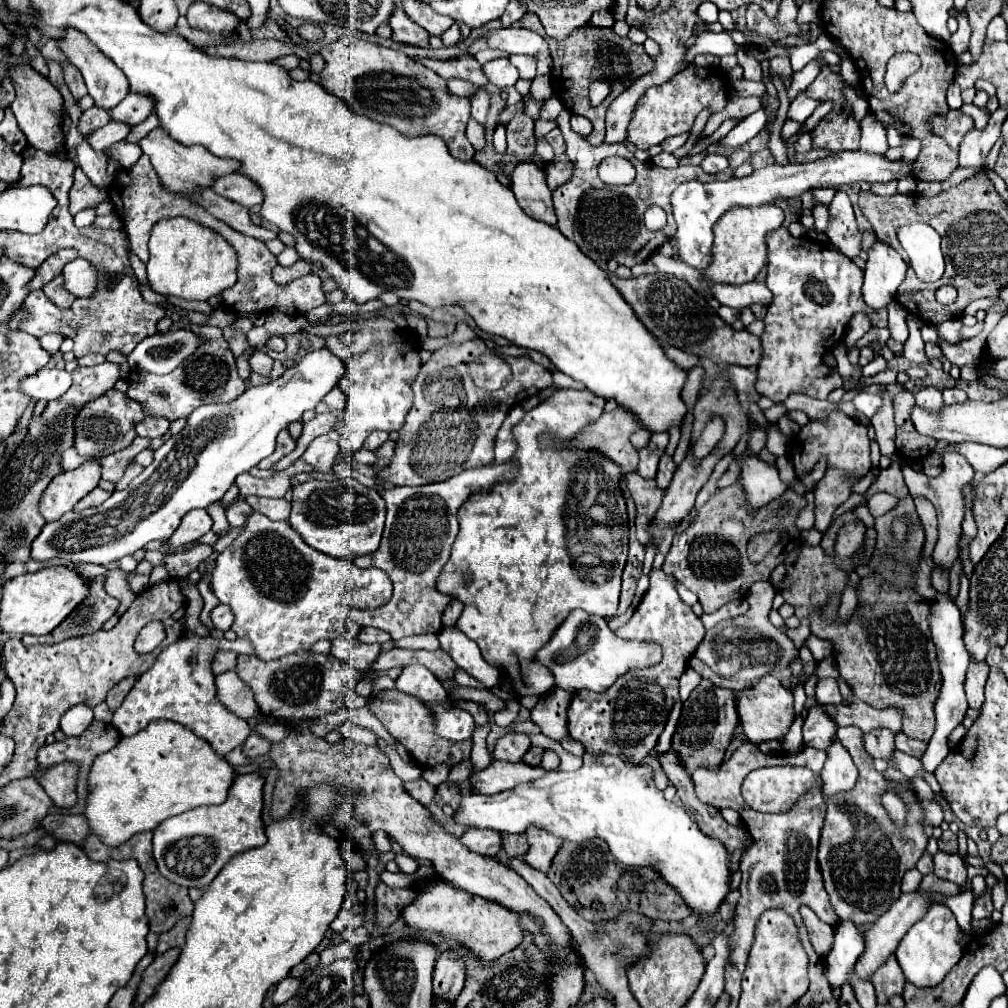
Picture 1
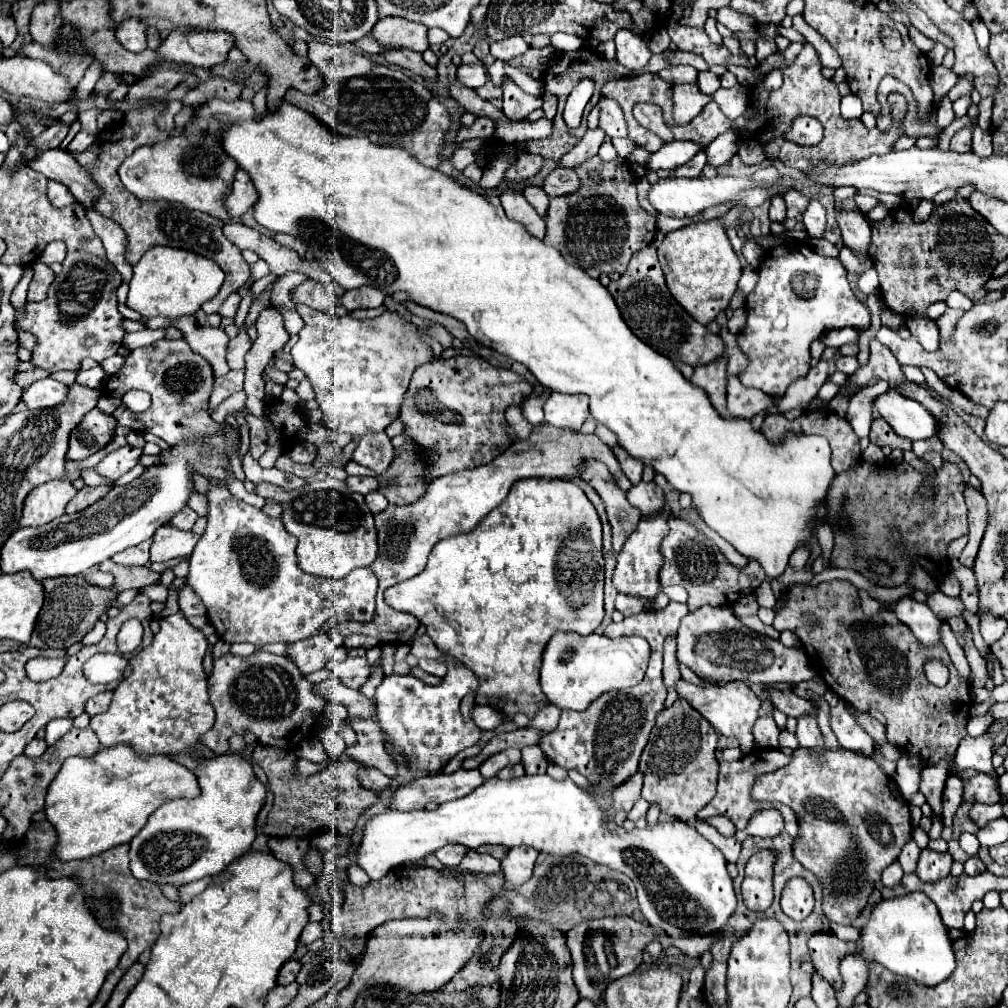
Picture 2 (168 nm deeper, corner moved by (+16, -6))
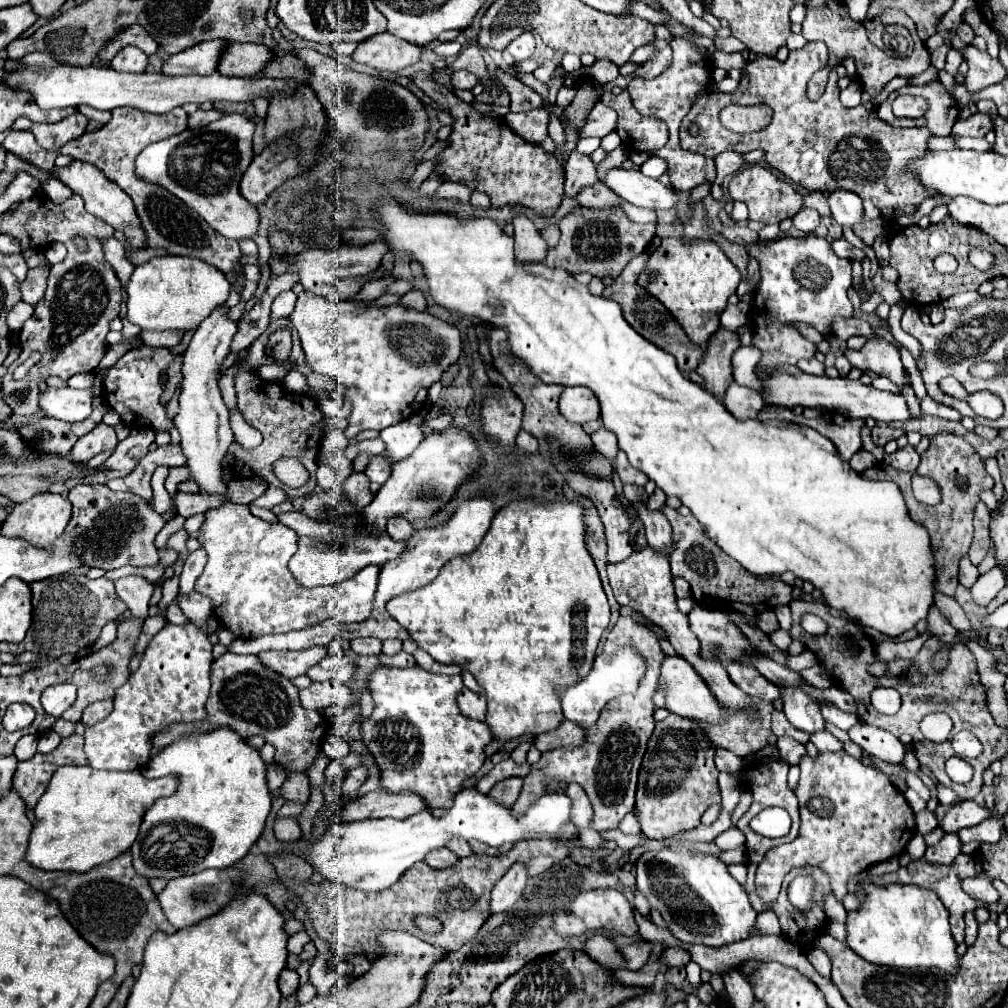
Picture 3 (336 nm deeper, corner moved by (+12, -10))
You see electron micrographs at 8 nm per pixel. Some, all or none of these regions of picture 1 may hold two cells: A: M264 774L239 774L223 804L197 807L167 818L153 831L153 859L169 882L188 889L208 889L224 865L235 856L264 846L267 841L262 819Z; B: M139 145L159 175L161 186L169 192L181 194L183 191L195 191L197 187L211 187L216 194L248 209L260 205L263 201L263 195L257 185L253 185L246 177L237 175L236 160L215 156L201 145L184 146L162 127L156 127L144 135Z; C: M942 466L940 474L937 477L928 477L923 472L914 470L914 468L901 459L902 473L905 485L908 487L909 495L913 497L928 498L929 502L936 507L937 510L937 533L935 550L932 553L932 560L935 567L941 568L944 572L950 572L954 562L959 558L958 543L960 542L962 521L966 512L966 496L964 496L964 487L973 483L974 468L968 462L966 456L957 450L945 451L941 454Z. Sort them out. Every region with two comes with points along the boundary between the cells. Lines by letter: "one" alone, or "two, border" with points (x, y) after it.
A: one
B: two, border (236, 173), (231, 172), (220, 175), (211, 186)
C: one

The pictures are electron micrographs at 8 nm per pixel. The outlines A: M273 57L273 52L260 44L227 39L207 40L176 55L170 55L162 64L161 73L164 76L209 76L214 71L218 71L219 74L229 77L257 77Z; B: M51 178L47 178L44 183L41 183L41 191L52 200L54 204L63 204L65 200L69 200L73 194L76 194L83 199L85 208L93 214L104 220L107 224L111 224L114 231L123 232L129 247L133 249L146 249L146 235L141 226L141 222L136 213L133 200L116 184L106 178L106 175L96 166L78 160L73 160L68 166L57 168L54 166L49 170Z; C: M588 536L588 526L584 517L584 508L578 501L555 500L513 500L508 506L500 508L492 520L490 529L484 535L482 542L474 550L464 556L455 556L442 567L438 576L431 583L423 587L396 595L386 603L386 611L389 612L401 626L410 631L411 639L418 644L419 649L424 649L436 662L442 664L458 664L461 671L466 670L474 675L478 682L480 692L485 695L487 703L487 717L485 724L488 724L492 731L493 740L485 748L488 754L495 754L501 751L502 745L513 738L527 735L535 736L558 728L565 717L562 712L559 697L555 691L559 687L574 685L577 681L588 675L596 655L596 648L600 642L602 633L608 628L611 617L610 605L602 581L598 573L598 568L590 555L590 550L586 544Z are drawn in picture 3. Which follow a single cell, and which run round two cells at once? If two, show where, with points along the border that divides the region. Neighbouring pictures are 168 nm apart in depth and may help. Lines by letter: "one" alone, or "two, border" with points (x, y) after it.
A: two, border (228, 41), (217, 59), (217, 70)
B: two, border (51, 178), (59, 179), (73, 193)
C: one

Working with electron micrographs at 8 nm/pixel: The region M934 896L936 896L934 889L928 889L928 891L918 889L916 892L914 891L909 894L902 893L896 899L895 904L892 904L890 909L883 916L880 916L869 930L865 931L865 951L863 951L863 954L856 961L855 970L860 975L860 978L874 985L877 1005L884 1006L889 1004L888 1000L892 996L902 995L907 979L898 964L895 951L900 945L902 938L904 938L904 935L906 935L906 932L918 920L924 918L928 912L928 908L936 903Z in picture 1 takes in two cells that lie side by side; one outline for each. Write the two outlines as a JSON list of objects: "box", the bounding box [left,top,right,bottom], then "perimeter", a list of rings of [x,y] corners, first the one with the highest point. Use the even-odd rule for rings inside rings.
[{"box":[855,889,936,981],"perimeter":[[[918,889],[916,892],[914,891],[909,894],[902,893],[902,895],[896,899],[895,904],[892,904],[890,909],[886,911],[883,916],[880,916],[869,930],[865,931],[865,951],[860,955],[855,965],[855,970],[860,975],[860,978],[869,981],[871,974],[875,972],[892,953],[895,953],[900,945],[900,941],[904,938],[904,935],[906,935],[906,932],[908,932],[918,920],[924,918],[928,912],[928,908],[936,903],[934,896],[936,896],[934,889],[928,889],[928,891]]]},{"box":[869,953,907,1006],"perimeter":[[[892,953],[891,956],[871,974],[869,982],[874,985],[877,1005],[884,1006],[889,1004],[888,1000],[890,1000],[892,996],[902,995],[907,979],[898,964],[895,953]]]}]

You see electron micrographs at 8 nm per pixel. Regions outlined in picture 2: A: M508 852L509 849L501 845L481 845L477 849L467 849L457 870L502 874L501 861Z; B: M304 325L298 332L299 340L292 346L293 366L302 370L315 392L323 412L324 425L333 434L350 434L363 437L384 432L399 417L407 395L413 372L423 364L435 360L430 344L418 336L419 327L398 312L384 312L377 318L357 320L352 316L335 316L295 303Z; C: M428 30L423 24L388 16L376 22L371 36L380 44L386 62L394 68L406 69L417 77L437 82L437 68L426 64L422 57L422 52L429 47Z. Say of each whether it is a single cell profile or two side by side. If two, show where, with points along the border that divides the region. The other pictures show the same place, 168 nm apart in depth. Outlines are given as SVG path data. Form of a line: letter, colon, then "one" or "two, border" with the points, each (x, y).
A: two, border (476, 850), (489, 853), (501, 860)
B: one
C: two, border (382, 51), (391, 48), (404, 48), (421, 53)

